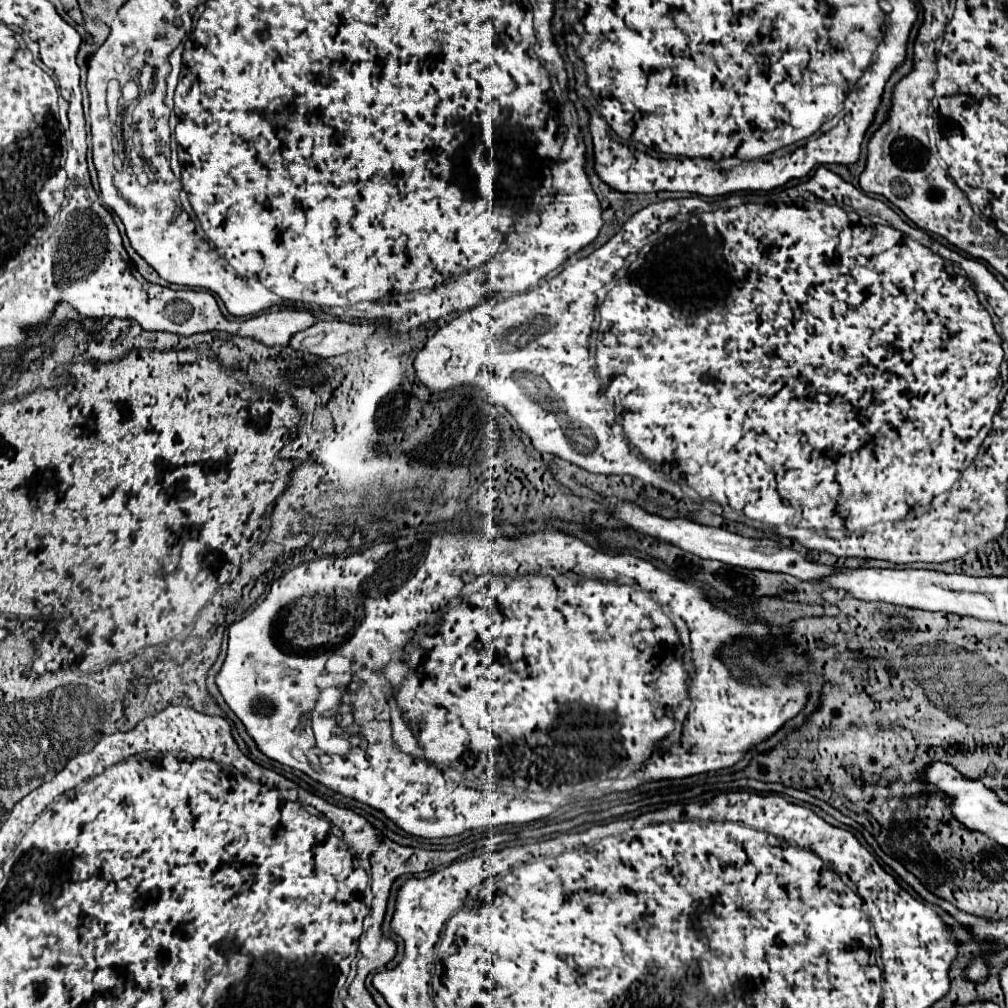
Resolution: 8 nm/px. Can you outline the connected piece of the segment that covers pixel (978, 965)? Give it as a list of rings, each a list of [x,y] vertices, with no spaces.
[[[973,961],[971,965],[969,965],[969,969],[967,969],[967,979],[971,979],[971,981],[983,981],[987,977],[987,965],[983,963],[983,961]]]

